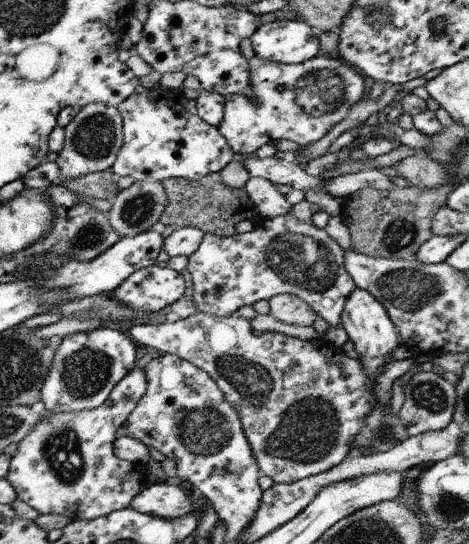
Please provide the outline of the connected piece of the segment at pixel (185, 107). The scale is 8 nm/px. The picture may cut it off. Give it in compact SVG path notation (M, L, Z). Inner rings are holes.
M162 87L144 89L141 93L132 93L117 105L121 115L123 142L116 154L110 170L116 176L128 175L133 181L157 181L163 179L185 179L196 181L212 172L218 172L232 160L234 152L226 145L222 135L215 127L200 119L194 100L187 99L181 90L168 90Z

